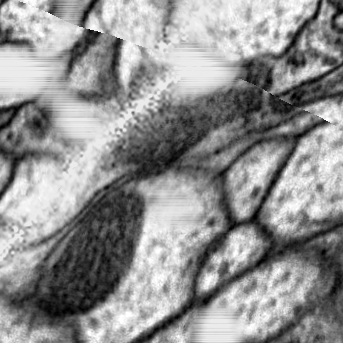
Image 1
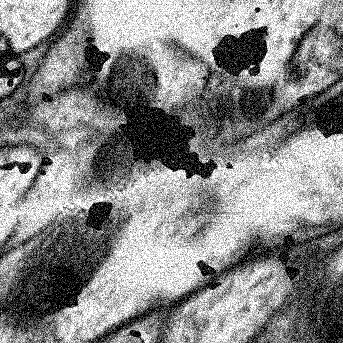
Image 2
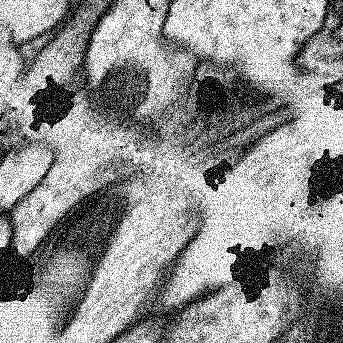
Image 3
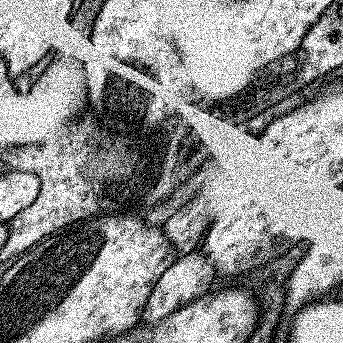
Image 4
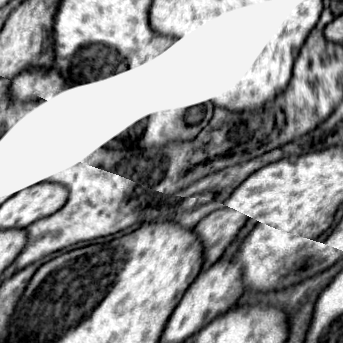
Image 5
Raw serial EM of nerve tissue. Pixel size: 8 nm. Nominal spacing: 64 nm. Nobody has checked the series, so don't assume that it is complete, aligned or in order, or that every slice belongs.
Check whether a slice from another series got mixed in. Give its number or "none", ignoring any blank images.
none

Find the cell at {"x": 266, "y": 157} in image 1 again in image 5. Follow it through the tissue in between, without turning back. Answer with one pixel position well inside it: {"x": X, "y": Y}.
{"x": 218, "y": 230}

